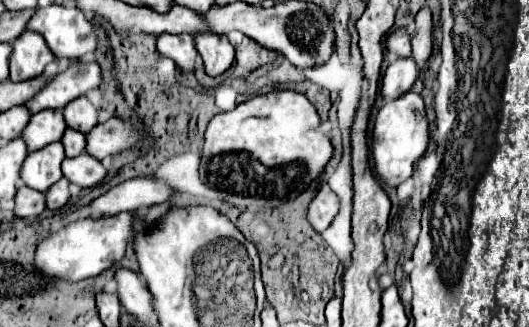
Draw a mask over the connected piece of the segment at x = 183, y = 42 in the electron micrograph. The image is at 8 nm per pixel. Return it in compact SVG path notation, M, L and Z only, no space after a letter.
M161 33L161 35L157 35L157 51L161 55L173 59L177 63L177 67L181 67L181 71L185 71L185 73L193 71L193 63L195 63L195 55L197 55L193 35Z

